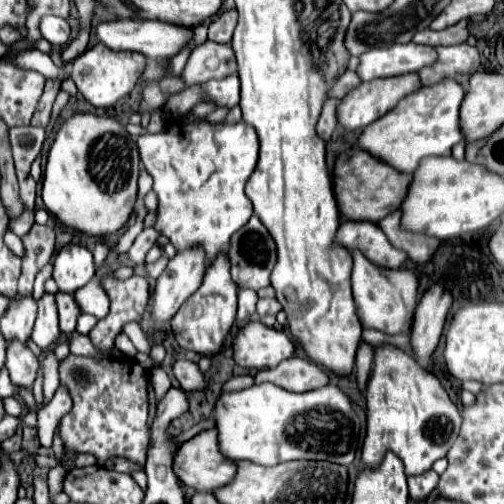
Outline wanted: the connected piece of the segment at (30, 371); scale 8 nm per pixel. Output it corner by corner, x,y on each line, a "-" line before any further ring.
8,344
8,356
6,356
6,370
10,372
10,380
16,386
32,388
36,370
40,368
38,358
32,354
32,350
26,344

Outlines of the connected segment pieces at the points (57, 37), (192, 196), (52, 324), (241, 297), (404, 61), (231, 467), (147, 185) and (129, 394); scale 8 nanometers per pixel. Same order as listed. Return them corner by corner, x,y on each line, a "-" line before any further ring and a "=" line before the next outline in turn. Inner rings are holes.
58,16
42,18
40,30
42,30
42,36
54,46
66,46
72,40
68,22
64,18
58,18
=
188,112
178,122
166,124
158,134
142,134
138,138
138,150
140,160
154,178
154,192
158,194
158,220
154,228
170,238
178,252
188,246
202,244
206,250
206,264
210,264
220,252
228,254
230,236
252,216
252,202
244,194
244,186
258,160
256,130
242,120
236,124
210,124
=
44,294
38,300
38,316
32,328
32,340
46,350
52,346
56,336
58,336
58,312
54,294
=
240,288
238,290
238,318
240,320
254,318
256,316
256,302
258,302
258,296
254,290
=
416,42
392,44
388,48
374,48
360,56
358,76
368,82
384,76
400,76
406,72
418,72
420,68
436,62
436,48
=
202,430
194,438
180,444
172,468
176,468
176,478
196,492
212,492
220,486
226,486
228,482
232,482
232,478
236,474
236,464
232,460
228,460
226,456
222,456
218,450
218,432
216,430
=
142,170
140,174
140,180
138,180
138,202
136,202
136,208
140,208
144,204
144,196
146,192
152,188
152,178
148,176
146,170
=
68,354
58,366
60,384
66,386
72,398
72,410
62,416
58,424
58,434
64,444
62,466
66,470
74,468
76,454
92,454
98,464
112,456
122,456
144,464
148,448
148,376
146,368
140,368
134,358
92,358
-
82,368
88,372
88,384
78,386
72,378
72,370

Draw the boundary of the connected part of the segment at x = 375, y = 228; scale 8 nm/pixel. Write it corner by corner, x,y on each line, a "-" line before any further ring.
342,222
338,232
336,232
336,240
340,240
340,244
344,244
344,248
348,248
348,252
354,252
356,248
376,266
380,268
400,268
402,262
408,258
402,250
394,248
388,240
386,234
380,230
378,224
372,222

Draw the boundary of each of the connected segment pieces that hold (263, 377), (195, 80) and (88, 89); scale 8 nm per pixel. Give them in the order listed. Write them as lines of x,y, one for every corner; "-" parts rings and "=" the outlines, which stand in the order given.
300,356
282,360
274,368
258,370
254,380
256,380
256,384
272,382
288,392
308,392
308,390
316,390
316,388
328,384
326,372
318,364
314,364
306,358
300,358
=
206,40
196,46
180,76
184,76
184,84
204,84
204,80
220,80
224,76
236,74
236,54
230,44
218,44
=
96,44
94,48
86,50
72,62
70,78
78,86
80,94
96,108
108,108
116,104
120,98
130,94
130,90
140,80
140,68
144,68
146,58
140,52
112,52
110,48
104,48
104,44

